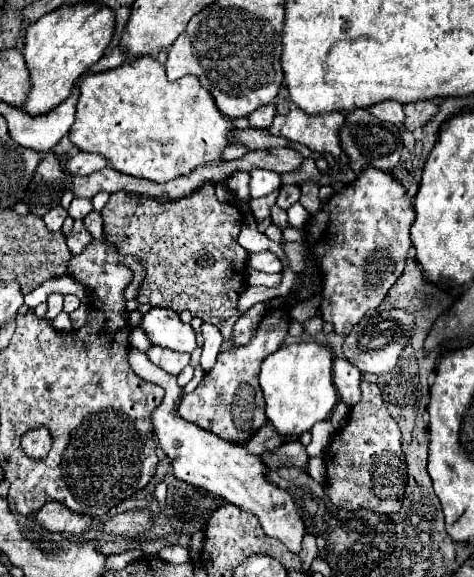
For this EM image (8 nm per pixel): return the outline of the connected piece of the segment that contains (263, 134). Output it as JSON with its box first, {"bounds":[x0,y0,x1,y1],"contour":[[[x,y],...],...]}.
{"bounds":[236,129,290,149],"contour":[[[242,129],[240,133],[240,141],[236,143],[244,143],[250,149],[272,149],[272,147],[290,147],[290,141],[286,137],[278,137],[272,135],[266,129]]]}

